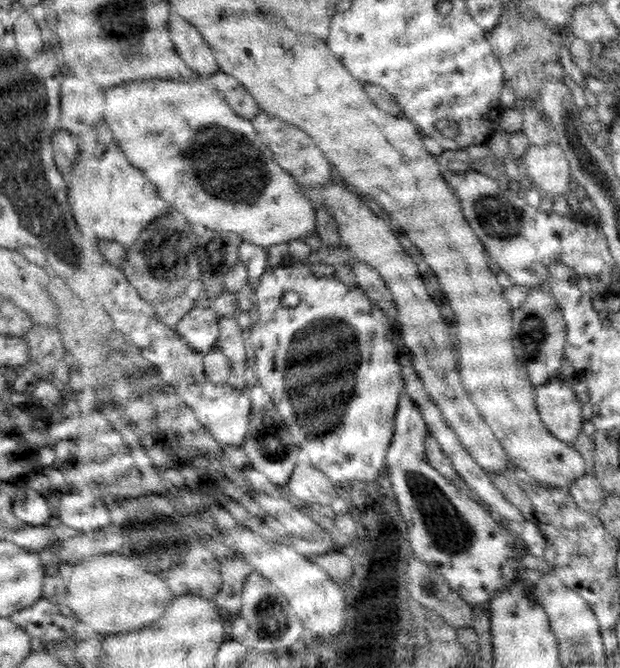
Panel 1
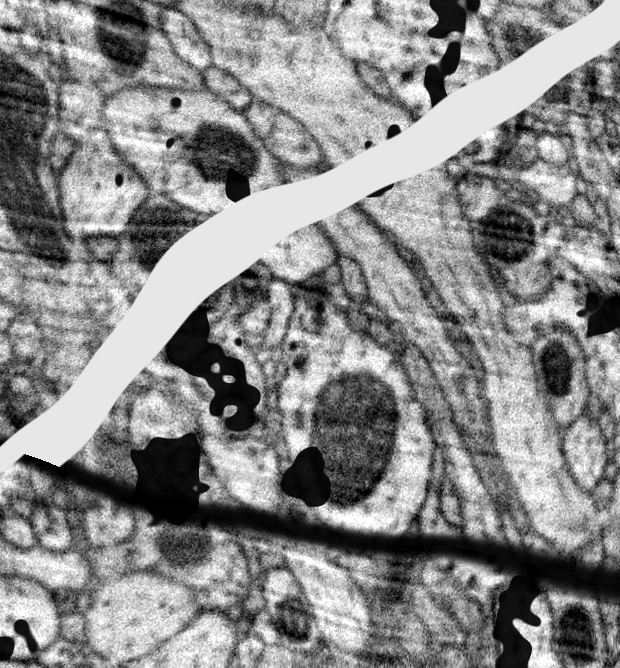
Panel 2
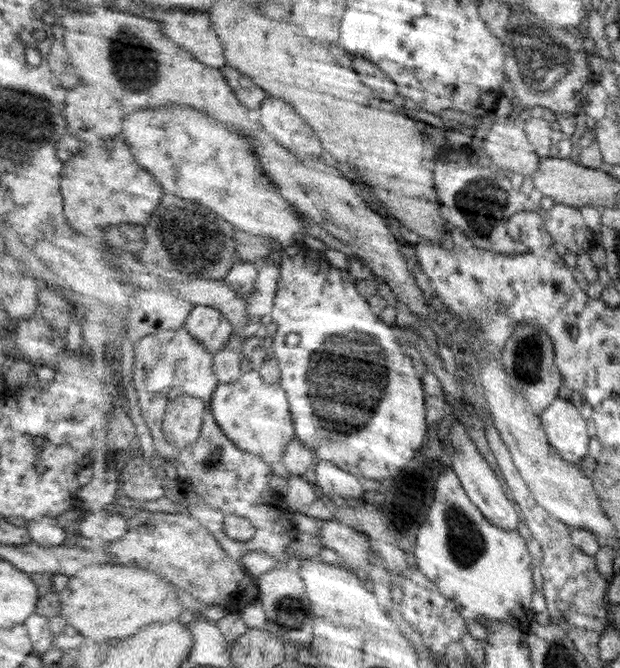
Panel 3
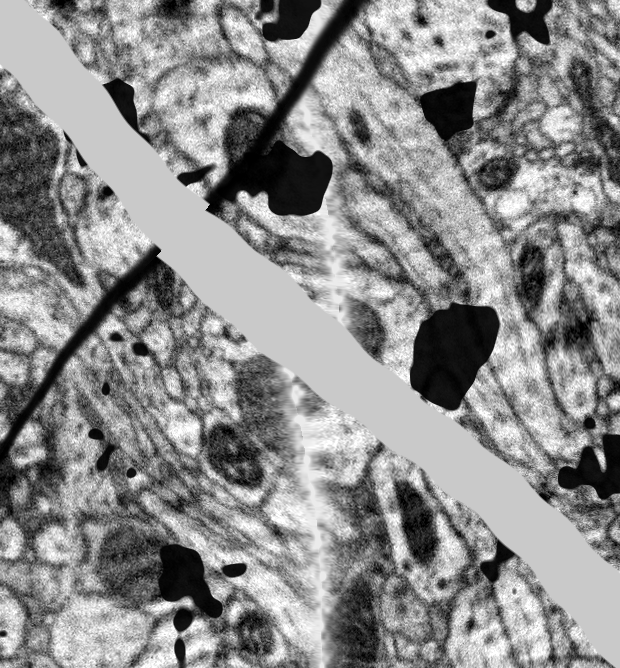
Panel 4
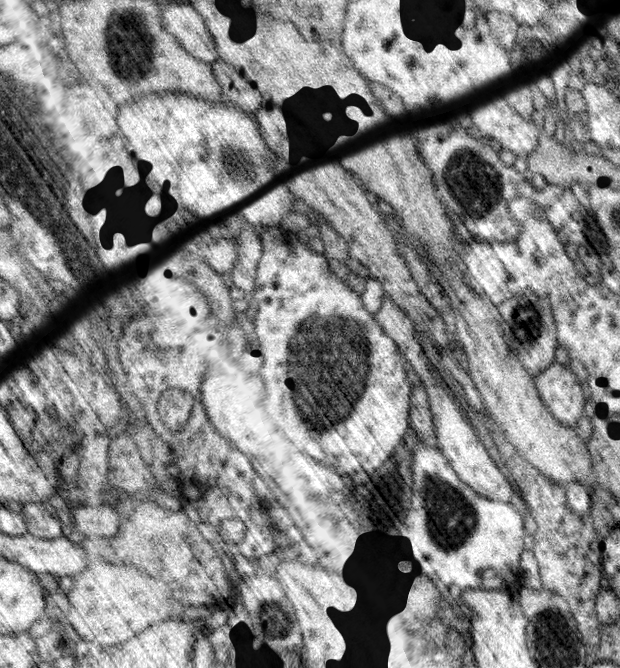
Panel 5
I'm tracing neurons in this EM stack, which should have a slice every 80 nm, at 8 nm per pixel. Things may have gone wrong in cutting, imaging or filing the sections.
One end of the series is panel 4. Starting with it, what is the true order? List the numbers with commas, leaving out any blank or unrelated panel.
4, 1, 2, 5, 3

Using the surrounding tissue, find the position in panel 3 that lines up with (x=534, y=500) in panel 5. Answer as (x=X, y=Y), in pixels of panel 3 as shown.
(x=539, y=530)

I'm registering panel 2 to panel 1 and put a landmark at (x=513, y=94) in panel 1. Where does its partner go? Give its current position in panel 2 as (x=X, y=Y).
(x=532, y=114)

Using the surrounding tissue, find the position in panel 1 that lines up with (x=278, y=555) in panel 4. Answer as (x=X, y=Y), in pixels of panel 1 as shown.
(x=292, y=526)

